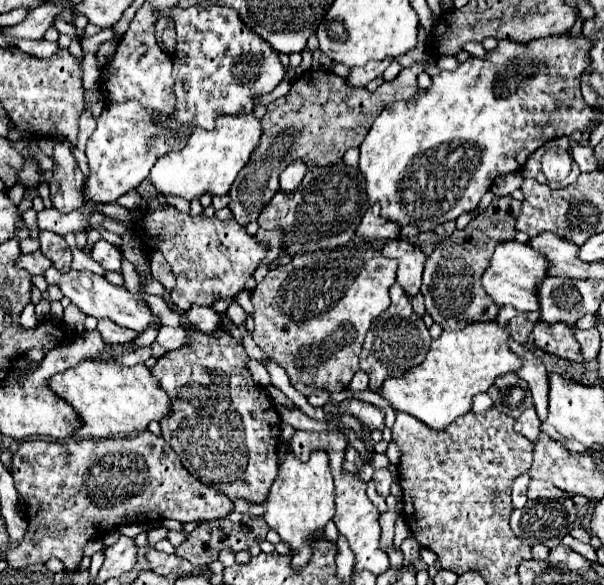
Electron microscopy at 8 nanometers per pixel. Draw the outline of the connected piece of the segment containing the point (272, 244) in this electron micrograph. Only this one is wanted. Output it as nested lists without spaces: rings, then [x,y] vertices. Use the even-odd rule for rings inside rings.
[[[259,228],[255,234],[255,238],[256,242],[261,242],[268,246],[268,254],[266,254],[266,258],[264,258],[258,266],[266,266],[266,264],[270,264],[272,260],[276,260],[276,258],[278,258],[280,242],[282,242],[282,238],[284,238],[284,234],[282,234],[278,228],[276,228],[276,230],[264,230]]]

